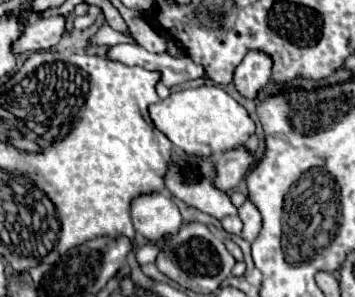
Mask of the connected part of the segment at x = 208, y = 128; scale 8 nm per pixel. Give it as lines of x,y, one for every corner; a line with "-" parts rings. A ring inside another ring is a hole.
198,86
198,88
176,90
168,98
152,104
148,108
148,114
154,126
174,146
198,156
210,156
242,146
256,130
248,112
220,86

